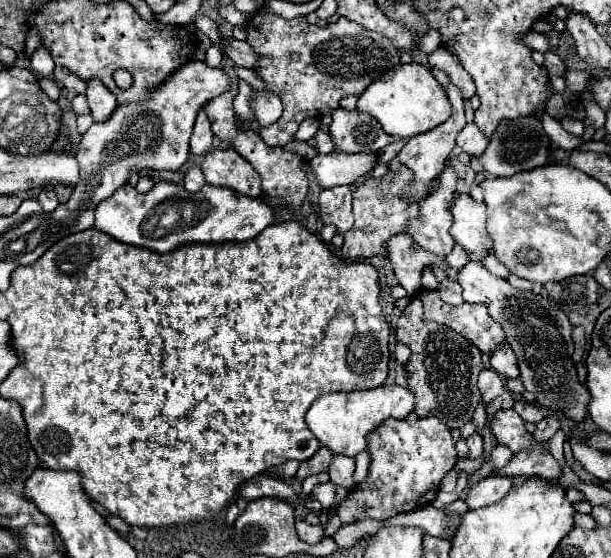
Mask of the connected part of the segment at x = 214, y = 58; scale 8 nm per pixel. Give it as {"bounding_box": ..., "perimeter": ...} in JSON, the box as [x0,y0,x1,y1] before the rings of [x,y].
{"bounding_box":[205,43,223,67],"perimeter":[[[213,43],[207,51],[205,51],[205,61],[209,67],[219,67],[221,61],[223,61],[223,55],[221,55],[221,49],[219,49],[219,43]]]}

